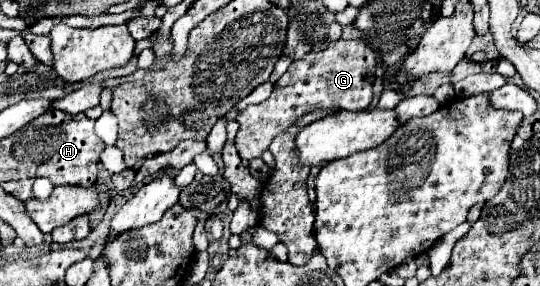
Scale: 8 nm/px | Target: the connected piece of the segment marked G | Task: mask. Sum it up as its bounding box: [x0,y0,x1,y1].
[235,40,381,160]

